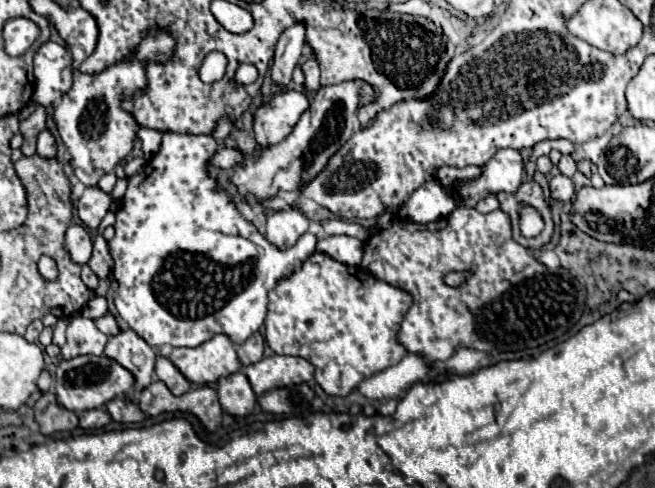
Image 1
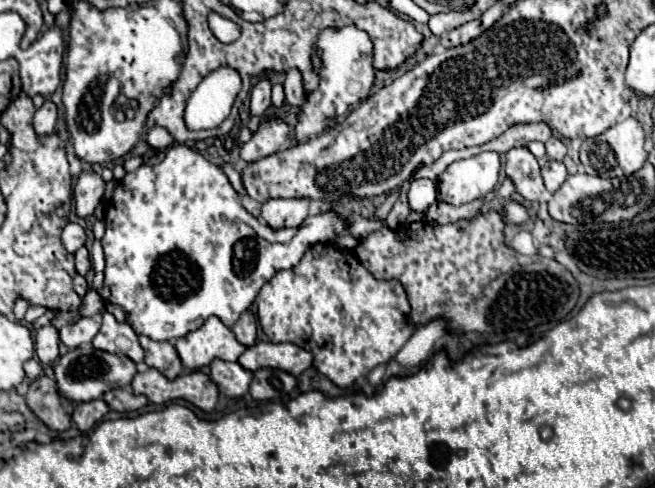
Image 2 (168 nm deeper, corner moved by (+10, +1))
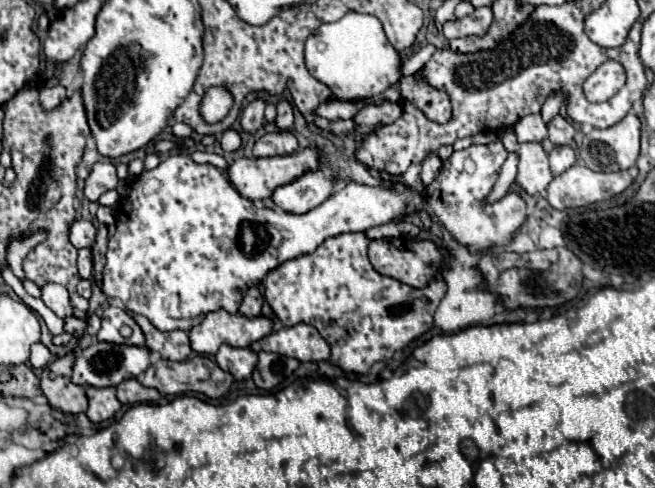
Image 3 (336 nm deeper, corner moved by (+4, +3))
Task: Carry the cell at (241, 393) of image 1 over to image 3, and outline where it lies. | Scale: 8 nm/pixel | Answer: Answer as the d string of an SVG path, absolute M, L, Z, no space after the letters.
M222 345L216 353L216 363L224 371L232 373L232 377L236 381L246 381L246 379L252 377L252 371L258 365L258 355L254 351L250 351L248 347L236 349L236 347L230 347L230 345Z

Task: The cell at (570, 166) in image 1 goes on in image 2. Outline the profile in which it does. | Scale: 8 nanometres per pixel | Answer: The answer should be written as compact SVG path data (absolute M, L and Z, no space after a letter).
M552 135L548 141L546 141L546 153L548 153L548 157L550 159L564 159L564 155L566 155L566 143L560 139L560 137L556 137L556 135Z

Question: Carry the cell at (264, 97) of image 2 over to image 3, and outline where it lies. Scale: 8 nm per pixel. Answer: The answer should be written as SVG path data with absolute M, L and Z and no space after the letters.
M256 97L244 111L240 117L242 129L248 133L256 133L262 125L264 125L264 109L266 109L266 101Z

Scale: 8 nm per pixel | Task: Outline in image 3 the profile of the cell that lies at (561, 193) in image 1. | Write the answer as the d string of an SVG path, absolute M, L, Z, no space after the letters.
M554 147L550 153L550 171L552 175L562 175L566 169L570 169L576 163L572 147Z

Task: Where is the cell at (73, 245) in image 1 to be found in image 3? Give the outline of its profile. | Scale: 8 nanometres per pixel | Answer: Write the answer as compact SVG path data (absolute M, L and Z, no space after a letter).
M76 219L70 227L70 243L76 249L84 249L84 247L92 247L96 239L96 227L90 221L84 219Z

